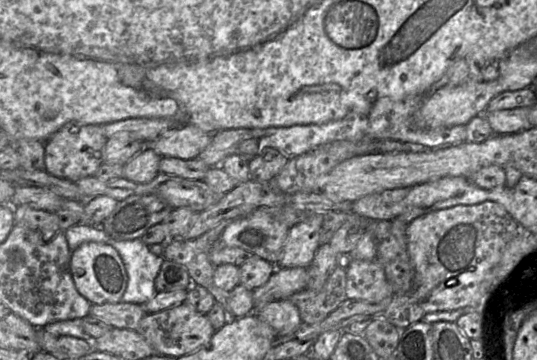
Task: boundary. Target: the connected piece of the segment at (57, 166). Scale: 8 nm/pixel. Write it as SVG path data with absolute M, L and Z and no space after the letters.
M68 123L44 141L44 170L52 176L73 182L94 175L103 163L103 149L107 139L102 125Z

